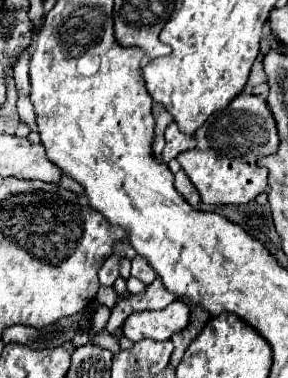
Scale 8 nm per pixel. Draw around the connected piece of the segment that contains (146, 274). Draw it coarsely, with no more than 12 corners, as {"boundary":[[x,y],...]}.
{"boundary":[[138,255],[132,261],[132,277],[150,285],[154,269]]}

